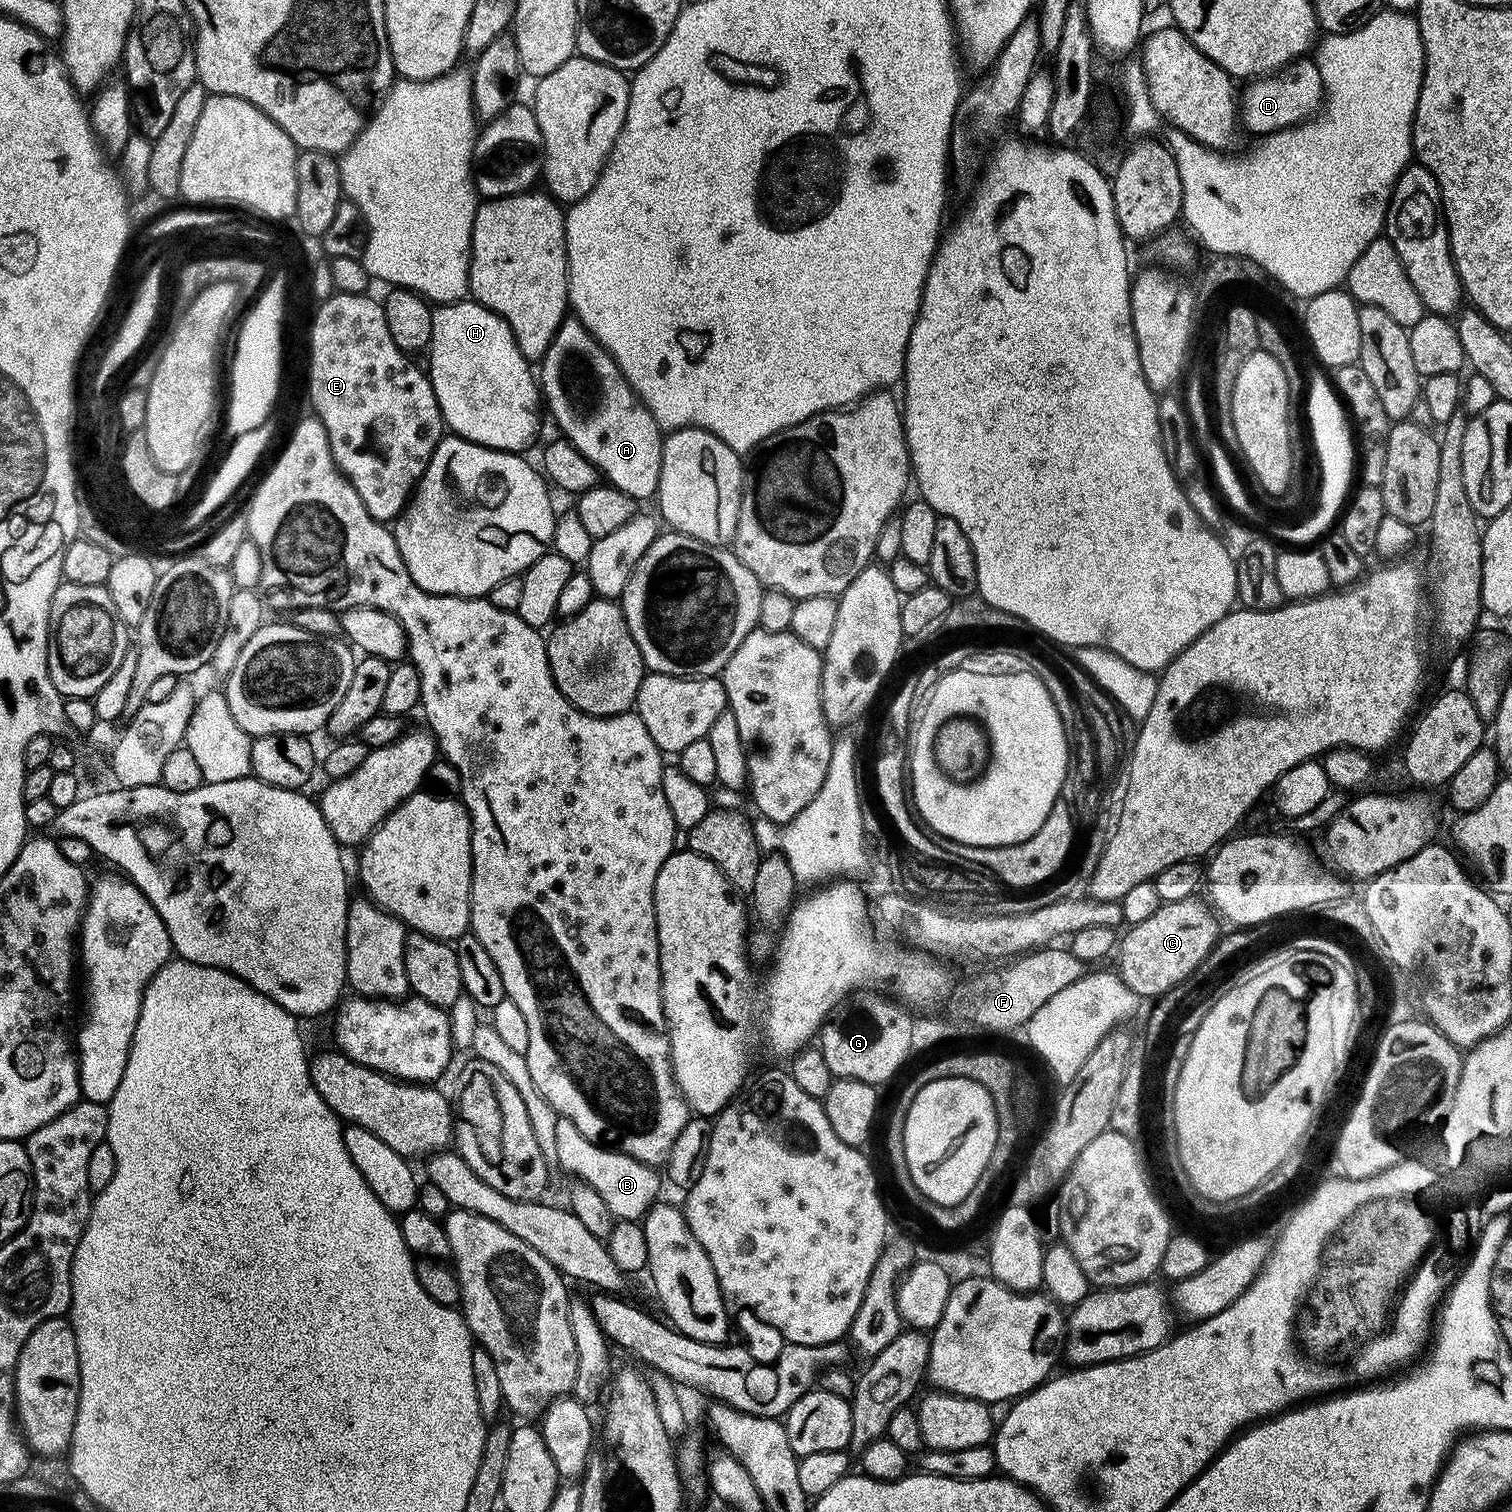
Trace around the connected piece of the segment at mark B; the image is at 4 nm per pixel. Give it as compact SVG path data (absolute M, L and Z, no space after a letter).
M559 1117L556 1124L556 1150L558 1150L561 1169L565 1173L568 1171L576 1175L581 1183L594 1188L617 1219L639 1221L659 1199L660 1178L657 1174L659 1171L655 1167L644 1164L630 1155L622 1155L620 1152L613 1152L611 1149L590 1142L589 1139L582 1137L582 1132L578 1130L574 1122L564 1117Z

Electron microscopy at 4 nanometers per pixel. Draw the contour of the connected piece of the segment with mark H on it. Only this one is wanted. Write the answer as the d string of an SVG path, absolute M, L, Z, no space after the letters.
M465 298L435 307L431 316L431 342L428 347L428 377L447 429L484 448L523 453L538 432L540 391L531 363L517 346L513 331L500 315L476 300Z

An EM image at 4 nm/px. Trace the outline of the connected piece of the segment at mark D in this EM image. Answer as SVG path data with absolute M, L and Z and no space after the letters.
M1312 58L1294 60L1279 74L1261 76L1245 84L1248 85L1242 88L1238 120L1243 129L1245 126L1248 131L1257 132L1255 135L1260 138L1311 120L1320 111L1326 95L1322 74Z

